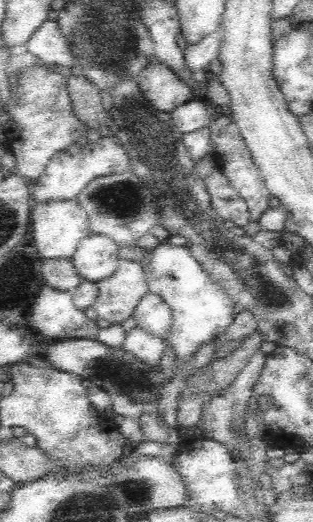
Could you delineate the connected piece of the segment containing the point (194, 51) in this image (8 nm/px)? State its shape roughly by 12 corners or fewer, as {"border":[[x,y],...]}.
{"border":[[219,27],[184,48],[193,71],[210,71],[217,61],[224,30]]}

